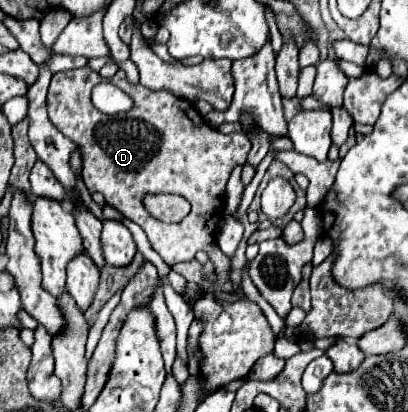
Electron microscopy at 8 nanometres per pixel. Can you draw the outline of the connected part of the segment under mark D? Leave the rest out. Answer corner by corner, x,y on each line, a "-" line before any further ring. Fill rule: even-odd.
84,67
84,69
74,69
70,73
62,71
62,73
54,73
50,87
48,87
48,117
54,123
54,127
58,131
62,131
68,139
72,139
74,143
78,143
78,147
82,149
82,161
84,161
84,183
88,187
90,193
100,191
104,195
104,199
116,207
124,217
132,219
134,223
138,223
144,233
148,235
148,241
152,243
152,247
160,253
160,257
168,263
168,265
176,265
182,261
192,261
194,255
198,251
206,251
208,257
212,259
214,265
214,289
232,291
232,283
230,283
230,259
220,251
218,243
216,243
216,231
220,225
220,219
224,215
224,191
226,191
226,183
230,177
230,171
234,169
234,165
246,163
248,153
251,149
250,140
243,133
233,133
224,135
212,127
208,127
208,123
204,123
202,115
196,111
194,115
194,105
172,95
170,91
148,91
142,85
132,85
128,83
126,75
122,69
116,71
114,77
110,77
108,81
114,83
116,87
124,89
124,93
128,93
134,99
134,109
128,113
118,113
118,115
106,115
100,113
90,99
92,87
102,83
104,79
-
146,193
176,193
182,195
190,205
192,211
184,217
184,221
180,223
162,223
158,219
154,219
142,205
142,197

